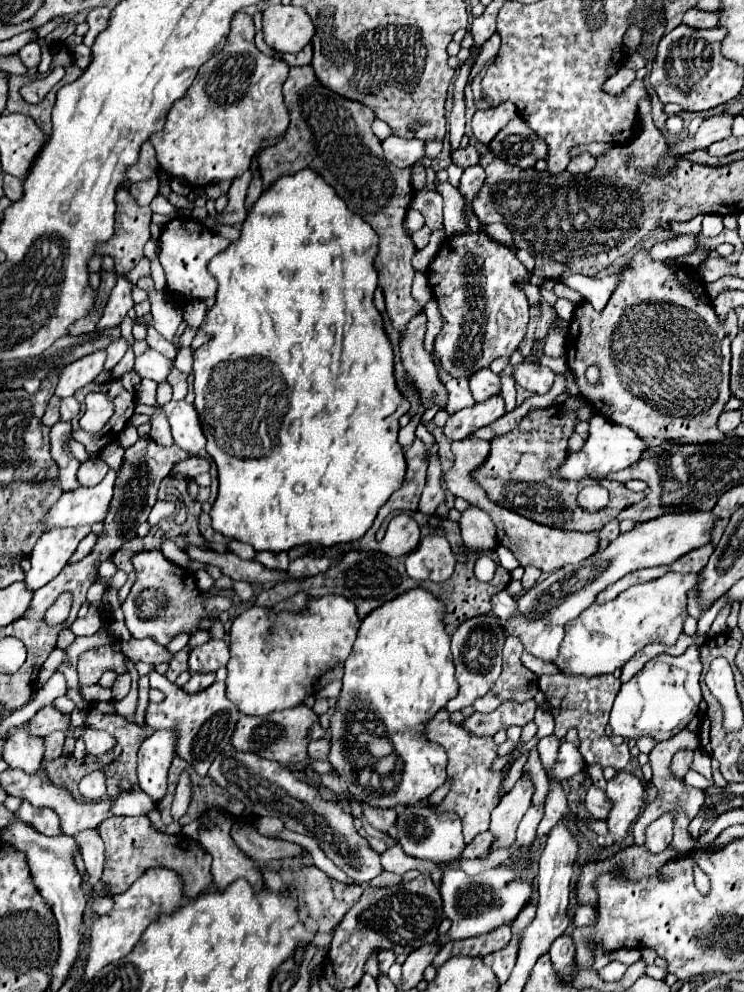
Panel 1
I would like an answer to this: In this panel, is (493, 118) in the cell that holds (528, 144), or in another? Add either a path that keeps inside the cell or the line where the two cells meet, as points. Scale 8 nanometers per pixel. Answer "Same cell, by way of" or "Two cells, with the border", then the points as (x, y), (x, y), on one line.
Two cells, with the border (489, 145), (492, 139), (503, 128), (506, 128), (511, 120), (518, 117)

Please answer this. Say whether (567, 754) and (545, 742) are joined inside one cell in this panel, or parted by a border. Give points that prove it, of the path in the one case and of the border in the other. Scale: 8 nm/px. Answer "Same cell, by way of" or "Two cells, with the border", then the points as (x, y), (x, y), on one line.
Two cells, with the border (548, 773), (551, 772), (552, 767), (555, 765), (556, 757), (558, 756), (558, 749), (560, 748), (561, 743)

